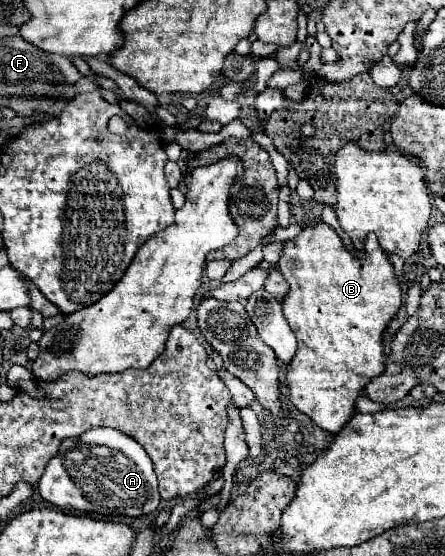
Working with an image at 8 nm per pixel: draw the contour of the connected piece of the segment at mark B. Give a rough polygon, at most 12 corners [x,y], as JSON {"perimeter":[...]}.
{"perimeter":[[313,221],[285,243],[297,337],[291,403],[339,433],[401,307],[375,235],[365,259]]}

